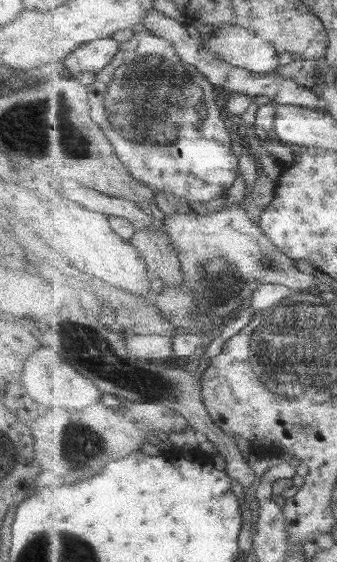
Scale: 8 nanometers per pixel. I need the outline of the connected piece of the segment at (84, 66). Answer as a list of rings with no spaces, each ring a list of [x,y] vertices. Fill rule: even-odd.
[[[112,38],[84,44],[64,62],[62,70],[73,77],[94,78],[115,61],[121,44]]]

